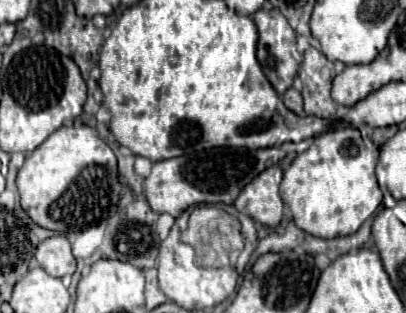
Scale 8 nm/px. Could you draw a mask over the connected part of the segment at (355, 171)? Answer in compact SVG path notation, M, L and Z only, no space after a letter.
M338 126L330 132L316 136L312 146L292 160L280 184L280 196L284 204L290 208L296 226L318 238L336 238L336 236L354 234L362 226L362 222L376 212L383 199L374 176L376 160L378 160L376 154L366 148L358 128L354 126Z

